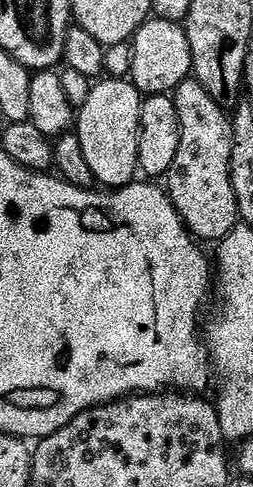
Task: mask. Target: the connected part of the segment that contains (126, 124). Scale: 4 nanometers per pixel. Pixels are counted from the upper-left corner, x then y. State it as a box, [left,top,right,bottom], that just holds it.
[74,79,144,191]

